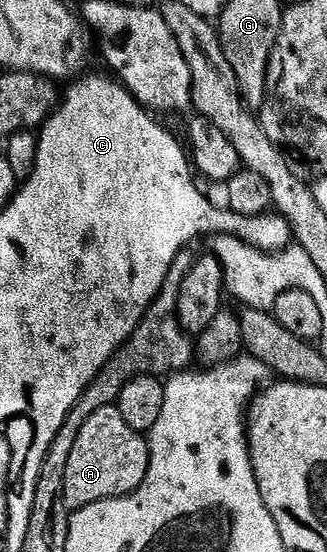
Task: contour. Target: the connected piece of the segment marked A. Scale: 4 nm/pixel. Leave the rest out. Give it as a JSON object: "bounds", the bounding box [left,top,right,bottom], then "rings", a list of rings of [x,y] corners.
{"bounds":[61,406,150,512],"rings":[[[117,406],[101,407],[84,421],[84,429],[76,437],[76,443],[72,445],[72,453],[68,456],[68,467],[64,469],[62,481],[61,502],[66,503],[67,512],[79,511],[81,507],[92,505],[101,499],[116,499],[119,495],[131,495],[144,481],[150,464],[150,445],[147,436],[143,432],[132,429],[120,417]]]}

